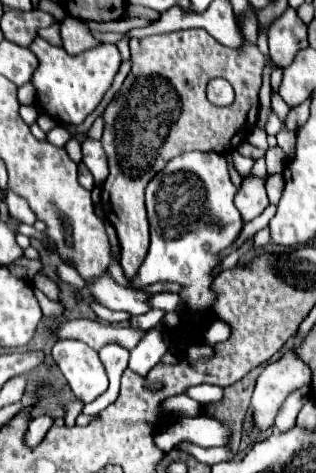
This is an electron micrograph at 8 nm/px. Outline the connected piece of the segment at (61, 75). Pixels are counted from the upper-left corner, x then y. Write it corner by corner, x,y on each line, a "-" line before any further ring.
38,37
30,45
30,51
34,51
40,61
40,67
32,77
36,87
36,105
42,107
44,113
56,115
64,123
82,123
98,107
120,69
120,53
112,43
104,43
72,57
60,47
54,47

